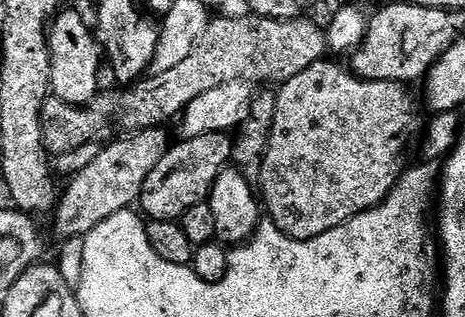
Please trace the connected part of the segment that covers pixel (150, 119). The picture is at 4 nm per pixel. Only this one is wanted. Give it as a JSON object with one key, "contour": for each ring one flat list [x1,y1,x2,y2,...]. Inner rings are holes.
{"contour":[[305,16,284,18,259,17,217,17,208,24,204,35,196,39,196,47,192,47,187,55,176,67,163,73,154,73,145,79,133,82,131,89,123,93,99,92,98,96,88,105,69,105,64,99,53,95,47,97,42,108,42,142,47,154,71,153,84,147,89,141,98,141,98,129,106,129,109,125,119,125,122,131,141,131,165,126,165,121,177,118,183,110,196,99,196,95,204,95,204,91,212,91,216,87,224,87,224,83,255,83,254,81,275,81,281,83,292,79,292,75,300,75,300,71,308,71,312,63,323,60,327,52,326,38,323,26,314,21,306,21]]}

